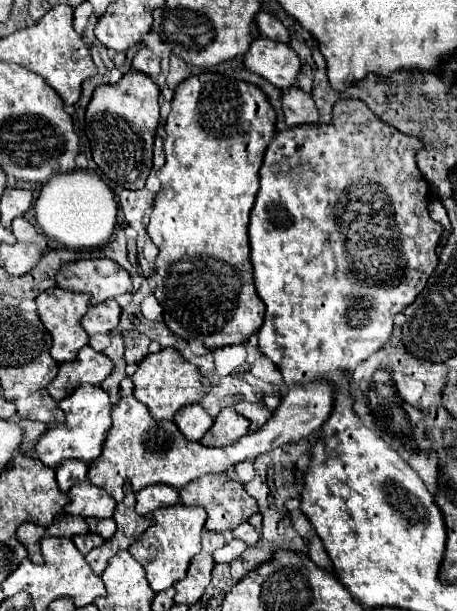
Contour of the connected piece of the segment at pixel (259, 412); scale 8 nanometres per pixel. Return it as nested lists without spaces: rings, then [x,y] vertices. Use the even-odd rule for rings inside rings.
[[[241,401],[241,403],[237,403],[235,411],[239,415],[243,415],[243,417],[249,419],[249,423],[251,423],[249,425],[249,431],[251,433],[253,431],[259,431],[271,419],[271,411],[265,409],[263,403],[247,403],[247,401]]]

